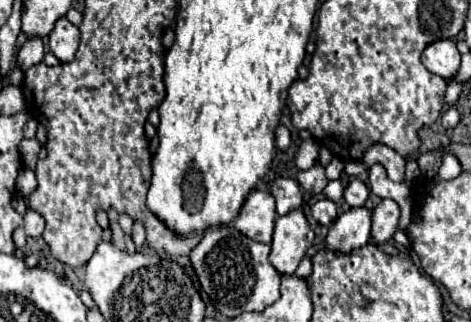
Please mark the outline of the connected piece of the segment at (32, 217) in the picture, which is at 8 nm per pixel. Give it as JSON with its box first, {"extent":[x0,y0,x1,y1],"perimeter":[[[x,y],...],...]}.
{"extent":[23,210,45,238],"perimeter":[[[27,210],[25,216],[23,216],[23,220],[25,220],[23,228],[25,228],[27,236],[31,236],[31,238],[39,238],[41,232],[43,232],[43,228],[45,228],[45,220],[43,220],[43,216],[37,214],[35,210]]]}

